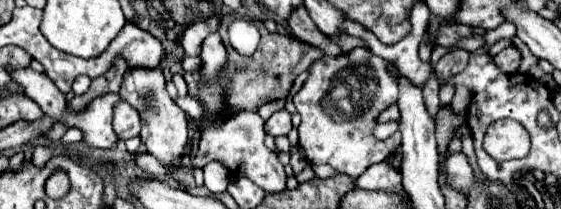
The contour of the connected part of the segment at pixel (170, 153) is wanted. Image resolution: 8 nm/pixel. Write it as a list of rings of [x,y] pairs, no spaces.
[[[161,67],[157,69],[127,69],[121,89],[121,99],[125,99],[131,107],[135,107],[141,115],[141,141],[147,149],[147,153],[155,155],[163,163],[171,165],[173,161],[179,161],[187,143],[187,115],[173,103],[165,89],[165,77]]]

